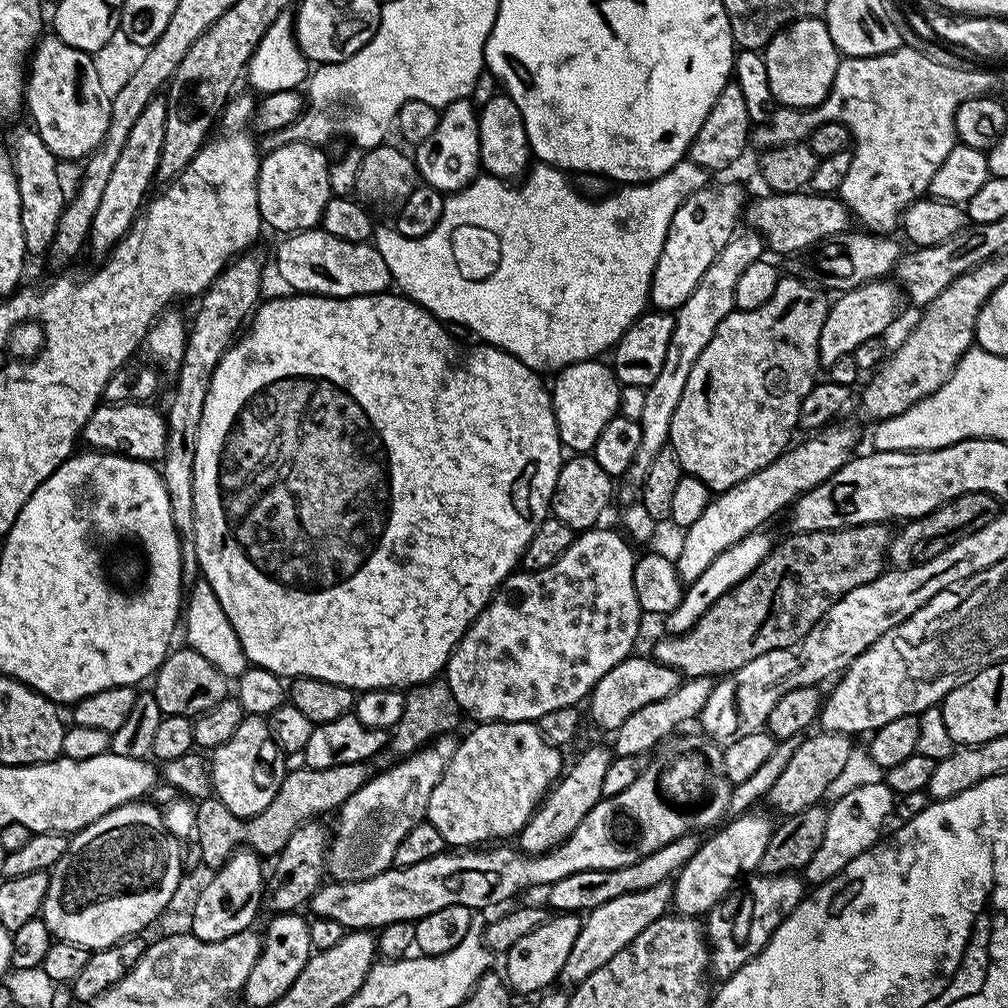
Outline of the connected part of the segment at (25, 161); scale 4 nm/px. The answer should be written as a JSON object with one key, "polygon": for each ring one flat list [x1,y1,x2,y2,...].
{"polygon":[[31,127,24,128,10,143,12,166,22,198,22,238,31,255,43,257,48,247,54,242,58,222,64,213,66,195,64,184,60,181,60,168,56,156,42,142,40,135]]}

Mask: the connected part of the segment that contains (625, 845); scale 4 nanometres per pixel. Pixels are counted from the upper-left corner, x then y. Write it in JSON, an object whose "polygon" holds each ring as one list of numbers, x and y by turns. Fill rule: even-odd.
{"polygon":[[711,739,708,740,698,741,696,748,688,748,688,744,684,740,678,741,676,748,672,745,672,742,665,743,663,747,651,757,653,760,651,761,649,759,647,763,645,763,644,769,640,772,638,778,634,778,634,782,630,782,630,786,626,786,626,790,622,790,622,794,614,794,613,796,601,798,594,806,594,810,590,810,590,814,586,814,586,818,582,818,578,830,574,830,574,834,570,834,570,838,564,841,559,848,553,848,551,852,543,856,525,856,517,851,515,847,512,847,513,849,500,848,504,846,493,847,496,848,493,852,484,852,488,850,445,850,434,858,426,858,426,862,417,862,415,866,410,866,409,868,397,868,393,866,389,868,387,872,378,874,374,878,366,878,365,880,332,880,331,882,321,883,319,890,312,895,310,901,310,909,312,908,313,912,311,915,321,920,333,920,334,922,338,922,346,930,381,930,390,923,406,923,408,921,415,922,421,920,422,918,426,918,426,914,434,914,434,910,442,910,442,906,454,906,457,904,458,906,466,906,473,910,492,908,495,904,506,903,519,888,536,888,539,884,541,884,541,886,547,886,558,882,562,878,566,878,570,874,581,872,582,870,614,870,616,867,630,866,631,863,646,858,648,854,654,853,659,847,666,846,667,843,674,842,675,839,682,838,684,835,707,833,709,830,715,829,717,825,725,819,733,789,733,784,728,781,724,773,724,753,721,745,713,742]]}

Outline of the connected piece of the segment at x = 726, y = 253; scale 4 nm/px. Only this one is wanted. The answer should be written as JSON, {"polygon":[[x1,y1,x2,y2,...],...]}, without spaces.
{"polygon":[[755,230,737,231,726,242,722,254,710,262,706,274,702,274,702,282,694,286,694,294,686,298,681,308,677,308,674,315,674,334,670,334,670,347,666,350,666,362,662,362,662,371,658,379,643,389,644,401,640,404,638,419,642,426,642,442,638,446,638,454,634,458,632,468,627,472,627,479,632,479,636,486,644,483,646,470,650,462,654,462,656,455,668,444,670,434,670,418,674,418,674,410,678,410,678,401,682,399,682,390,686,386,686,378,690,378,690,370,694,362,698,362,698,354,706,350,710,338,718,330,722,318,726,318,736,308,734,290,738,286,738,278,742,278,746,266,758,262,765,255,766,245,759,232]]}

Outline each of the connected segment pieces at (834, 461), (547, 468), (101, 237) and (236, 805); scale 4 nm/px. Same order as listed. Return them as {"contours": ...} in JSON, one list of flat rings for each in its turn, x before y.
{"contours":[[[837,423,817,431,805,444,789,447,770,466,758,470,750,478,738,482,732,488,713,495,694,526,683,529,684,541,680,544,680,553,674,556,676,570,681,580,691,582,722,554,722,550,730,550,742,538,751,536,753,532,763,529,764,523,771,516,795,504,803,492,809,492,814,486,826,482,842,465,852,459,856,448,856,432,848,424]],[[386,291,373,296,287,295,280,296,277,300,265,299,257,307,246,331,218,362,212,375,210,390,206,394,206,406,202,406,202,422,198,426,198,450,194,450,194,538,200,576,210,582,226,618,230,618,230,626,234,626,234,634,238,634,238,642,242,642,242,650,249,665,270,670,281,678,322,678,326,682,338,682,360,692,368,692,371,688,407,690,416,684,437,679,447,669,448,659,456,649,456,644,463,638,464,631,472,625,472,621,484,609,485,604,496,595,496,589,517,571,520,555,526,550,530,538,534,538,540,523,549,519,554,482,558,478,562,463,562,445,560,431,556,425,556,412,552,409,552,393,546,384,544,388,543,382,540,381,543,380,541,373,533,372,518,358,500,348,493,348,491,344,467,344,457,340,441,321,403,294,392,296,391,291]],[[164,98,152,100,142,114,138,114,138,122,126,137,126,146,122,146,122,154,118,154,118,162,114,162,114,171,106,182,106,190,102,194,102,202,98,202,98,210,94,214,92,229,88,235,90,252,104,258,120,243,120,239,132,229,132,224,140,215,149,195,148,187,157,179,158,158,162,158,162,138,166,138,166,114,168,101]],[[245,715,227,742,211,749,210,771,215,799,221,800,235,816,257,816,274,802,286,775,284,768,285,751,271,734,267,719,263,716]]]}

